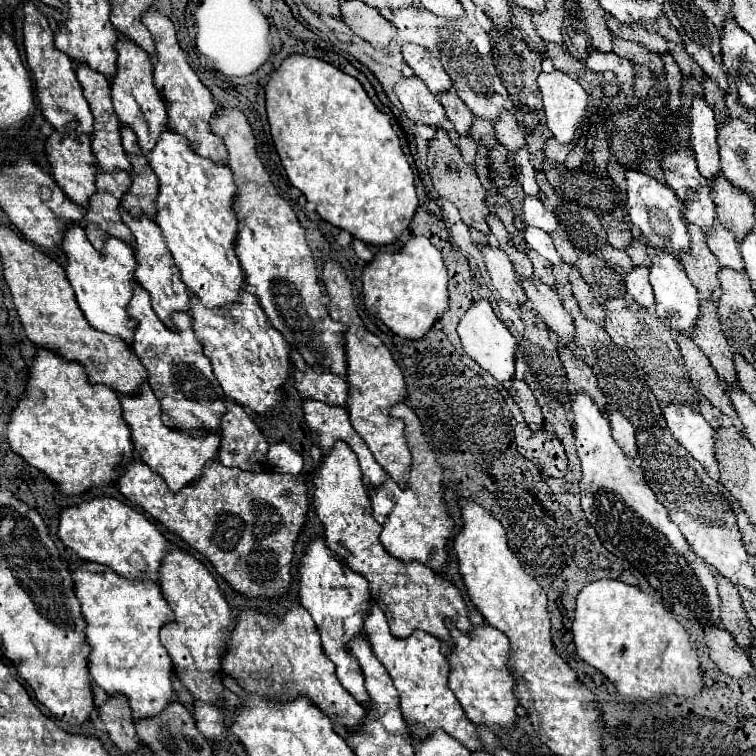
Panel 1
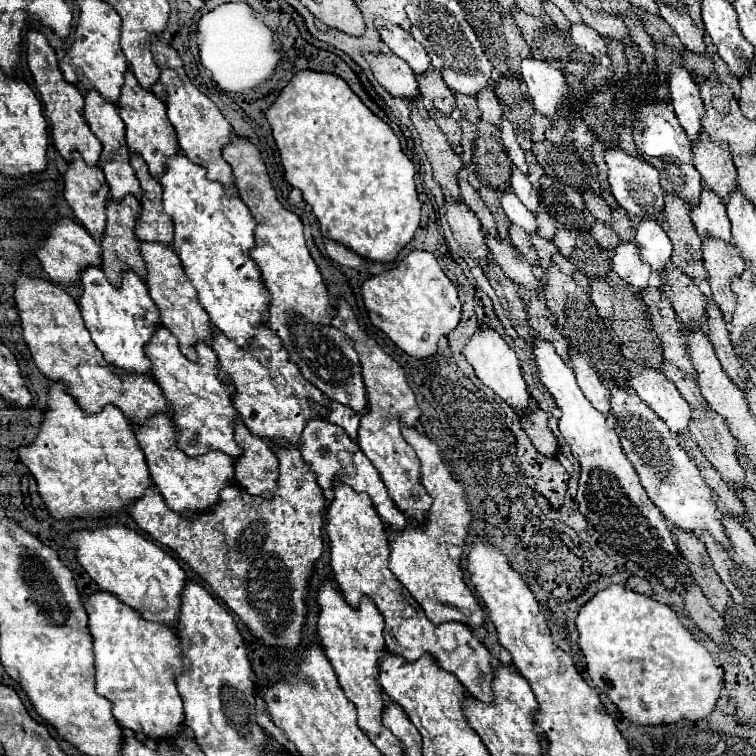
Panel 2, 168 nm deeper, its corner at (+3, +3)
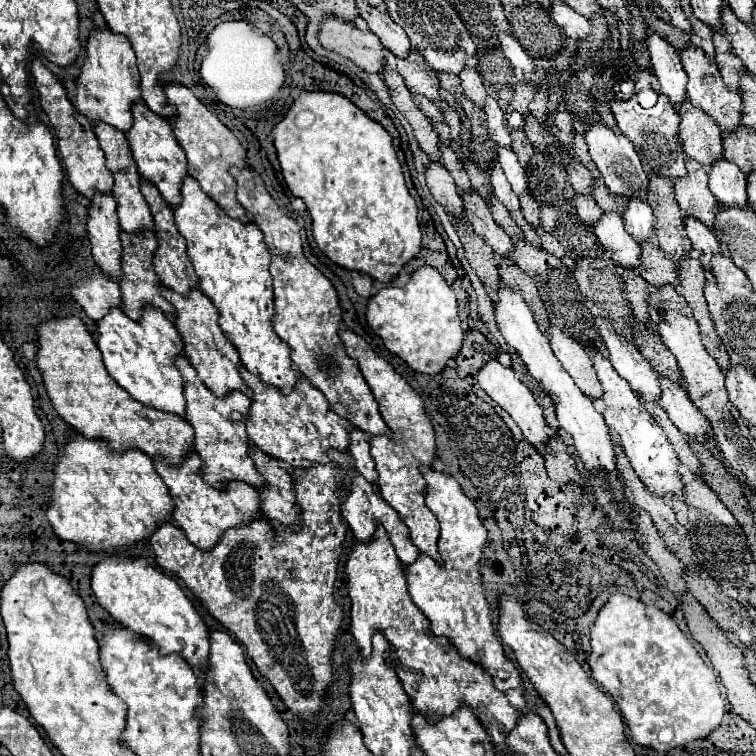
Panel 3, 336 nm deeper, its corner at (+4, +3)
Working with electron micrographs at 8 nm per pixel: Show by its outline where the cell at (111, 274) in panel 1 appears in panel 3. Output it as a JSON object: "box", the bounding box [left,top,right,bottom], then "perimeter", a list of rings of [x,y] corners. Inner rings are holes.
{"box":[96,305,184,415],"perimeter":[[[146,305],[142,317],[132,321],[120,307],[112,307],[96,321],[96,345],[102,351],[104,365],[114,381],[118,381],[136,401],[162,411],[184,415],[184,379],[174,367],[174,357],[182,353],[182,337],[174,323],[154,305]]]}

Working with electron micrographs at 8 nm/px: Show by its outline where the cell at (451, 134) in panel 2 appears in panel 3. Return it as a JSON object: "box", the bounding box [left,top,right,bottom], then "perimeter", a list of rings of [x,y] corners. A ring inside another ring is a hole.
{"box":[414,95,444,123],"perimeter":[[[414,95],[414,103],[418,105],[418,109],[420,109],[430,121],[434,121],[434,123],[442,123],[442,121],[444,121],[442,111],[436,107],[434,101],[430,101],[430,99],[426,99],[426,97],[420,97],[420,95]]]}

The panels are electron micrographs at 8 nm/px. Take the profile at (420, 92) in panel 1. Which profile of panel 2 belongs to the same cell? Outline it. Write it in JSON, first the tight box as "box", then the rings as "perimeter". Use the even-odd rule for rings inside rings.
{"box":[363,53,417,99],"perimeter":[[[363,53],[365,61],[369,63],[377,83],[385,87],[391,95],[409,99],[417,95],[417,79],[405,61],[401,61],[397,55],[387,53]]]}

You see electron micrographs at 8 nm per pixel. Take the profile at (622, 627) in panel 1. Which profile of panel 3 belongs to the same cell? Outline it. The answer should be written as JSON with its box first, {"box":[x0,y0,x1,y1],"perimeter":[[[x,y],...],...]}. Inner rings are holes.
{"box":[588,593,724,751],"perimeter":[[[624,593],[610,595],[590,627],[590,647],[592,653],[588,657],[588,665],[592,679],[618,703],[620,715],[630,727],[634,743],[652,747],[656,751],[668,751],[676,745],[704,739],[720,725],[724,715],[724,699],[720,697],[714,671],[704,663],[688,637],[680,631],[674,617],[660,611],[656,605],[646,605],[640,599]]]}

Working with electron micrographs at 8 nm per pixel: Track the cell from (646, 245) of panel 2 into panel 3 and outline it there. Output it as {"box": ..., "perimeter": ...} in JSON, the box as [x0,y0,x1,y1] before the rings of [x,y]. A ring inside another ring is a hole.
{"box":[624,199,656,243],"perimeter":[[[630,199],[628,209],[624,213],[624,225],[626,225],[626,231],[638,243],[652,241],[656,237],[654,221],[656,221],[656,217],[654,217],[654,211],[652,211],[650,205],[646,205],[640,199]]]}

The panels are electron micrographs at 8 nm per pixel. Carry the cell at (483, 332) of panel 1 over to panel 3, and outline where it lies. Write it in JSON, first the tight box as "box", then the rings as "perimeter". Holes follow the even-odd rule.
{"box":[476,359,554,445],"perimeter":[[[490,359],[490,361],[486,361],[486,363],[480,367],[476,379],[478,379],[480,387],[482,387],[506,413],[510,413],[510,417],[512,417],[512,419],[516,421],[516,425],[522,429],[522,433],[524,433],[524,437],[526,437],[528,443],[532,443],[532,445],[544,445],[544,443],[548,441],[548,437],[554,435],[554,431],[552,431],[552,429],[546,425],[546,421],[544,421],[542,407],[536,403],[532,391],[530,391],[522,381],[516,379],[516,373],[514,373],[512,367],[504,367],[502,363],[498,363],[498,359]]]}

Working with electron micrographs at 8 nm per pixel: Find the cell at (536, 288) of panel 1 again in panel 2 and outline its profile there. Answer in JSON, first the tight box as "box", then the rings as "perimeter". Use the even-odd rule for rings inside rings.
{"box":[485,233,539,291],"perimeter":[[[485,233],[485,239],[487,239],[487,245],[489,245],[489,251],[493,253],[493,259],[499,263],[499,267],[503,269],[503,273],[519,283],[519,285],[525,285],[527,289],[533,289],[533,291],[539,291],[539,285],[537,285],[537,277],[533,275],[531,271],[531,265],[529,261],[525,259],[523,253],[519,253],[509,239],[501,239],[501,237],[493,237],[489,233]]]}

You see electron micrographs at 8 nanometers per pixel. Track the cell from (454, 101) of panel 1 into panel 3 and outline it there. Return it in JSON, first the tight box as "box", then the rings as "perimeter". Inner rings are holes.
{"box":[396,49,440,101],"perimeter":[[[412,49],[410,57],[398,59],[396,65],[396,71],[404,77],[406,87],[412,93],[424,95],[432,101],[440,99],[440,79],[416,49]]]}

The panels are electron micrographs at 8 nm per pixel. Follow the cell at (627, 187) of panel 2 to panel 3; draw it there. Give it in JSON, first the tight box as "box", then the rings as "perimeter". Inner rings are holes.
{"box":[586,123,650,201],"perimeter":[[[596,123],[596,125],[590,125],[590,129],[586,131],[586,143],[588,143],[588,151],[590,151],[590,157],[592,161],[596,163],[596,167],[600,169],[602,177],[604,177],[604,183],[606,187],[616,193],[616,195],[622,195],[622,197],[640,197],[640,201],[646,201],[648,197],[648,183],[650,183],[650,177],[646,175],[646,171],[642,169],[642,161],[632,145],[632,141],[628,141],[624,135]]]}

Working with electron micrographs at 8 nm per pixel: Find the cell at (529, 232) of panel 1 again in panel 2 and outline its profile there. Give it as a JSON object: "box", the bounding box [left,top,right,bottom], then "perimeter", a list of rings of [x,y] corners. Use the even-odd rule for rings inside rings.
{"box":[501,189,537,233],"perimeter":[[[505,189],[501,193],[501,207],[507,215],[507,219],[515,225],[519,225],[525,233],[537,233],[537,223],[535,223],[535,215],[515,197],[515,193],[511,189]]]}

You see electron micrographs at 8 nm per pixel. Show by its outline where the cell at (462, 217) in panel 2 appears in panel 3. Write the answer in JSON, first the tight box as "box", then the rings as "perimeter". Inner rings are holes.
{"box":[426,163,464,219],"perimeter":[[[430,163],[428,165],[426,183],[428,183],[428,189],[434,195],[434,199],[446,209],[448,215],[452,215],[454,219],[464,215],[462,195],[460,195],[456,183],[452,181],[450,173],[444,169],[442,163]]]}

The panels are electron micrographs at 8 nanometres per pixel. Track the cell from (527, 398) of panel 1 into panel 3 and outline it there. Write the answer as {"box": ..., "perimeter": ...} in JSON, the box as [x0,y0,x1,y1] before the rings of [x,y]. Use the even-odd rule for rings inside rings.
{"box":[544,435,582,483],"perimeter":[[[554,435],[548,439],[548,445],[544,447],[544,461],[546,461],[546,471],[556,483],[580,483],[582,477],[576,471],[576,461],[568,453],[568,447],[564,445],[560,435]]]}

